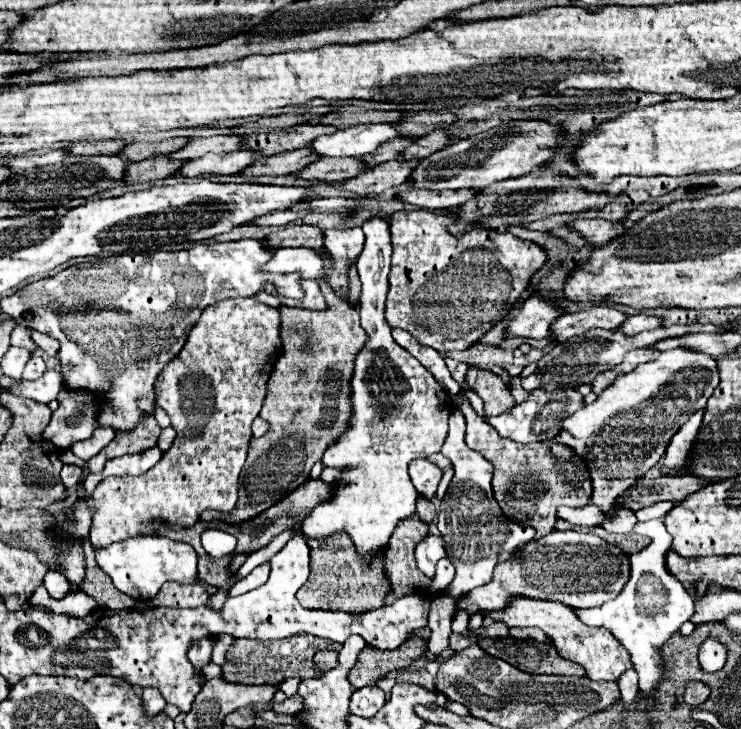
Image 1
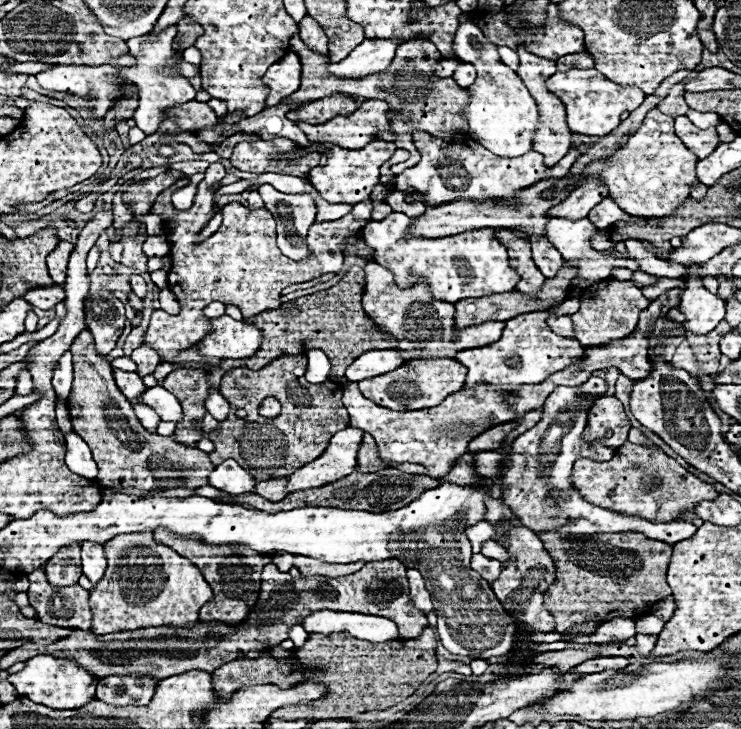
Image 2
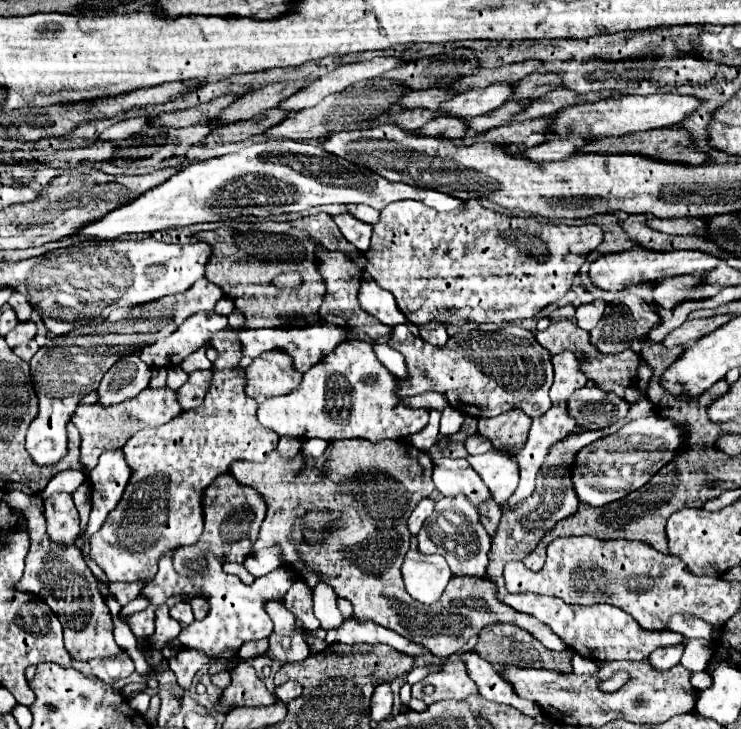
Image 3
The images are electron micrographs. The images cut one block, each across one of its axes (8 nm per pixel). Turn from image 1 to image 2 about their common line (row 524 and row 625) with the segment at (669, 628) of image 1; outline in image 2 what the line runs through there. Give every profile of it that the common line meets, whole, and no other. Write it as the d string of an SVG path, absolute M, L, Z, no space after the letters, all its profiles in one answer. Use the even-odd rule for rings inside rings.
M646 614L642 618L636 620L636 632L638 634L660 634L664 628L664 620L654 616L654 614Z

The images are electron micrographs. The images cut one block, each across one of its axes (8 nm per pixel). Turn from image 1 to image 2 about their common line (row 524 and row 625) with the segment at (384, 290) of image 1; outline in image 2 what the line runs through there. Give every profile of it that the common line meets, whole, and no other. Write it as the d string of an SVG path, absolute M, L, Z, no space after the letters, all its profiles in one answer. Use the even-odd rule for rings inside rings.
M316 610L304 618L302 626L306 632L350 632L354 638L368 642L388 642L396 640L398 628L392 620L372 614L358 612L336 612L336 610Z

